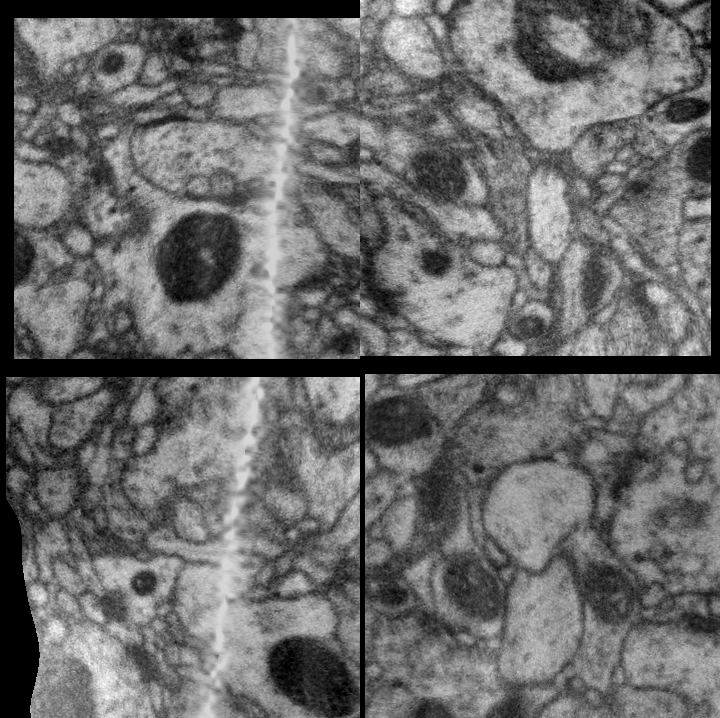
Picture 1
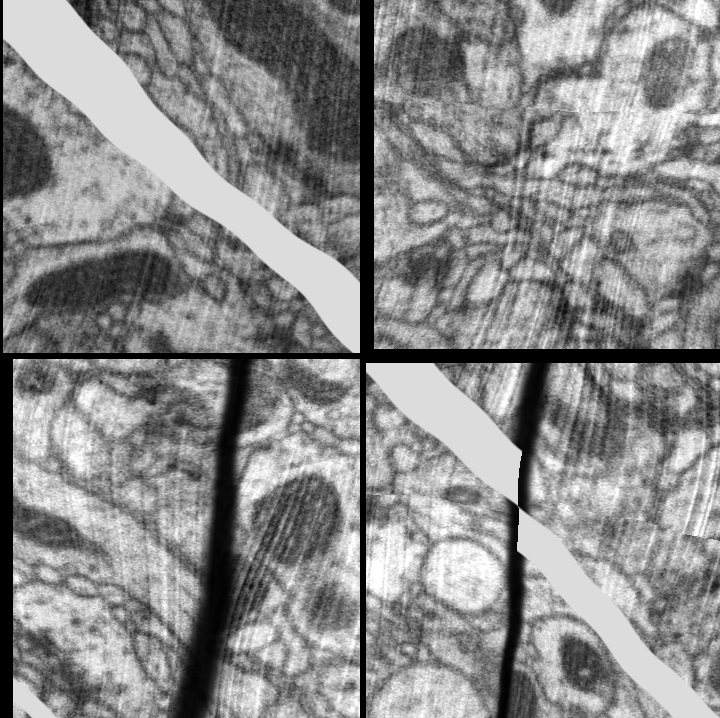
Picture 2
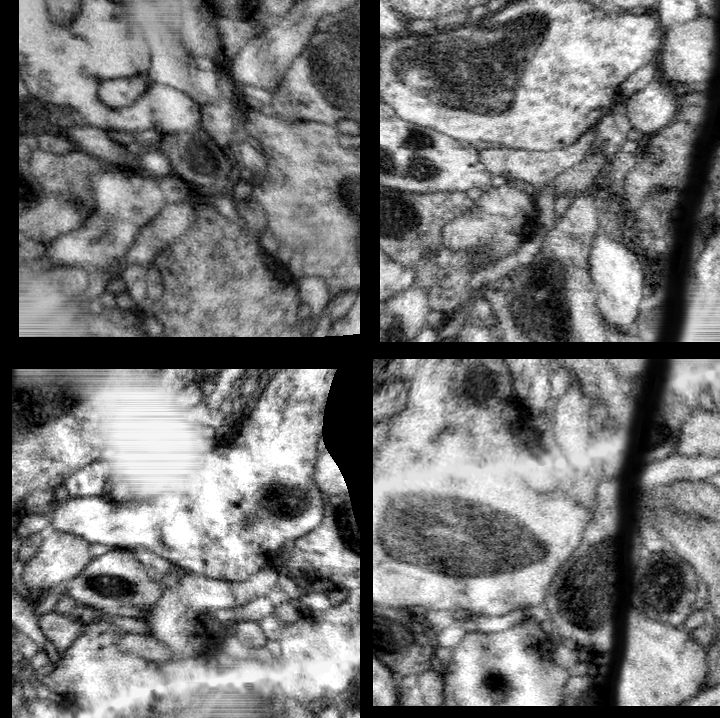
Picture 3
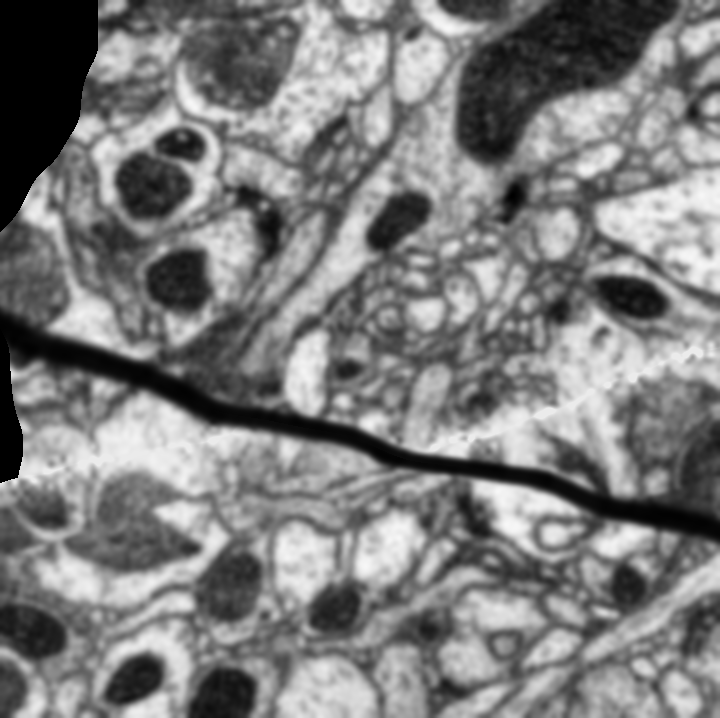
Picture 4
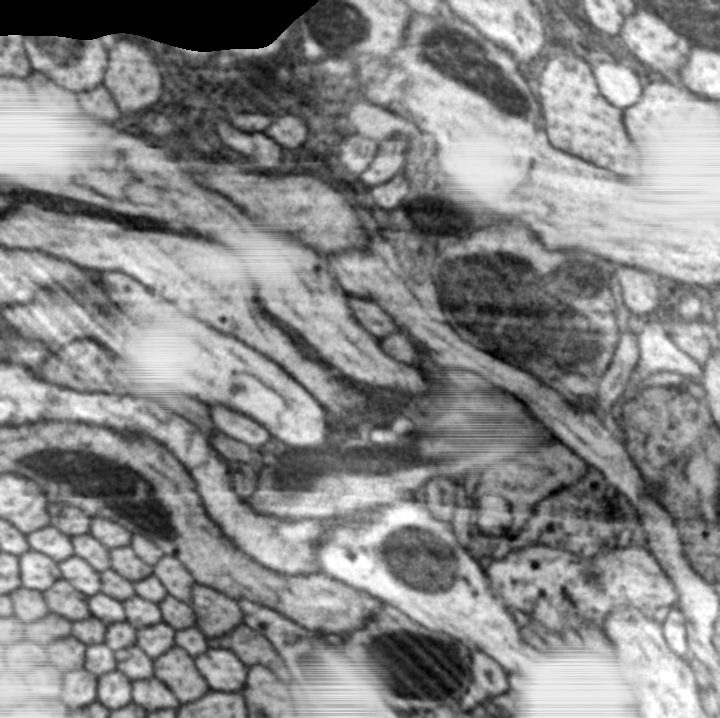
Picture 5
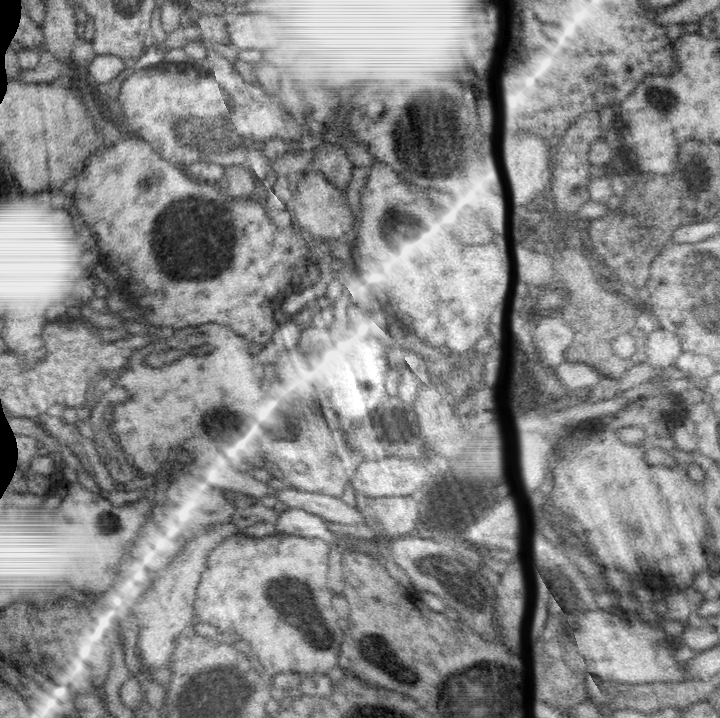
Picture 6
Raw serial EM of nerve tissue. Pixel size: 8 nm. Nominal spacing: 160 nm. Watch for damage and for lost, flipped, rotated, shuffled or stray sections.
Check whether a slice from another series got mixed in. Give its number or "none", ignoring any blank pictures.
5

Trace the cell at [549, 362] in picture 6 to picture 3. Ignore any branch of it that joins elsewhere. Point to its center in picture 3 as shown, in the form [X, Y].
[571, 417]

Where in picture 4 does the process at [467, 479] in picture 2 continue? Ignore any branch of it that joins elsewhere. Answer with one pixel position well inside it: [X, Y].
[347, 459]

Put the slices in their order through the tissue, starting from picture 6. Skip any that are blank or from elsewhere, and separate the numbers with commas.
6, 1, 3, 4, 2

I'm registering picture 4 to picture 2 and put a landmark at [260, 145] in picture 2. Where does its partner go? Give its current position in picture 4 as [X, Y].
[566, 173]

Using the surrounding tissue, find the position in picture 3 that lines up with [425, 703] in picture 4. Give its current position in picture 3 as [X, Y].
[24, 273]

